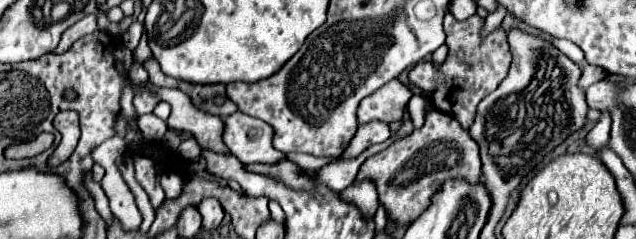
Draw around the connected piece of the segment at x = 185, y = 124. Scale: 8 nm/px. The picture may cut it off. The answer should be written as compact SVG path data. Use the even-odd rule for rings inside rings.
M150 82L148 88L152 88L162 100L166 100L172 106L172 114L168 118L170 128L192 134L198 140L198 144L206 150L214 150L216 154L230 154L230 150L222 142L222 132L224 132L222 118L198 110L182 90L156 88Z

